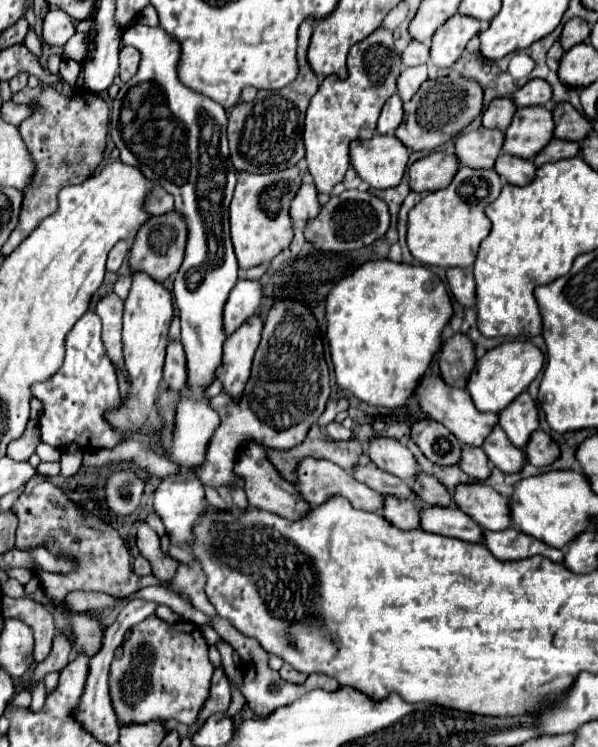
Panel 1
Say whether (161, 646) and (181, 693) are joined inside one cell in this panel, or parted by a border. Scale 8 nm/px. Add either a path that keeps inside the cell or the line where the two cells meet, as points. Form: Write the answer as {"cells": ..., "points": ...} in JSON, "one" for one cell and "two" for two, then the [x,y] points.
{"cells":"one","points":[[170,669]]}

